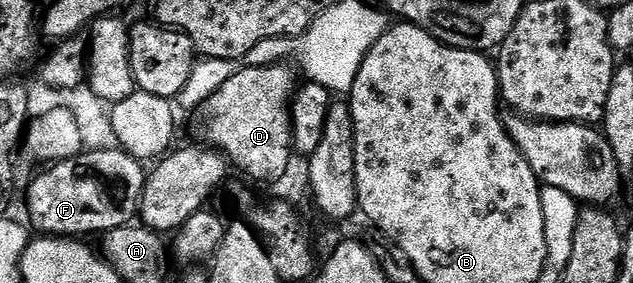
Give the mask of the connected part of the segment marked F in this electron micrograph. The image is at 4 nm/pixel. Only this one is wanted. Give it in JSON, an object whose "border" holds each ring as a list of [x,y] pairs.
{"border":[[[121,149],[86,151],[53,164],[43,175],[35,174],[25,188],[29,226],[46,237],[102,237],[107,231],[133,224],[148,174],[142,167],[143,160]]]}

